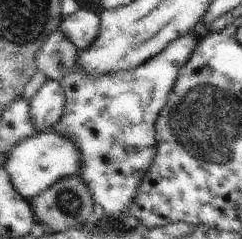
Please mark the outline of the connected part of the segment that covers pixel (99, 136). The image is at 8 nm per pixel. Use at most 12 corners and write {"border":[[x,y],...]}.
{"border":[[199,37],[131,71],[71,70],[52,126],[80,178],[124,219],[157,151],[155,121]]}

